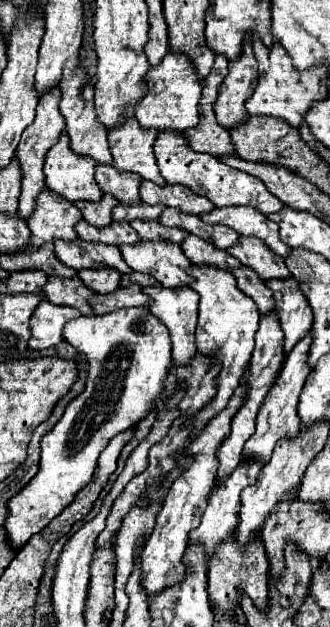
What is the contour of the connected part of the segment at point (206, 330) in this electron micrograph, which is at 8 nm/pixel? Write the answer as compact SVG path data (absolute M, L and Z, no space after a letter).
M194 265L190 269L190 275L194 275L194 283L190 285L198 295L200 295L200 311L198 311L198 327L196 327L196 347L198 347L198 353L200 355L206 355L210 359L214 359L214 363L220 365L220 373L216 377L216 397L208 403L208 407L202 407L198 413L194 413L190 419L184 421L184 427L190 431L190 441L188 445L194 441L194 437L198 433L202 433L202 429L210 423L212 417L216 417L224 407L226 403L230 401L234 389L240 385L240 379L248 367L248 361L250 361L250 355L252 355L252 349L254 349L254 333L258 331L258 321L260 321L260 313L258 313L258 307L252 303L252 299L248 295L244 295L238 287L236 287L236 279L230 271L222 271L222 269L214 269L214 267L198 267Z

